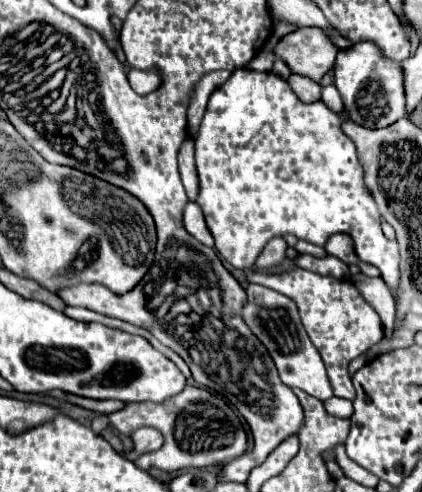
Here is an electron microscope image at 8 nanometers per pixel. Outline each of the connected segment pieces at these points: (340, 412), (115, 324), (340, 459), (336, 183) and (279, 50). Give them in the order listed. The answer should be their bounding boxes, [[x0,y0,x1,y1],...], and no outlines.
[[331,398,353,418],[65,306,151,340],[335,446,367,472],[195,70,399,290],[275,28,339,82]]

